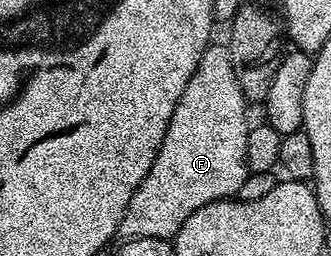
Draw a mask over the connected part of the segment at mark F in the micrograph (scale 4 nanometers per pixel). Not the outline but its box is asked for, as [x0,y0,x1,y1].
[117,45,251,239]

